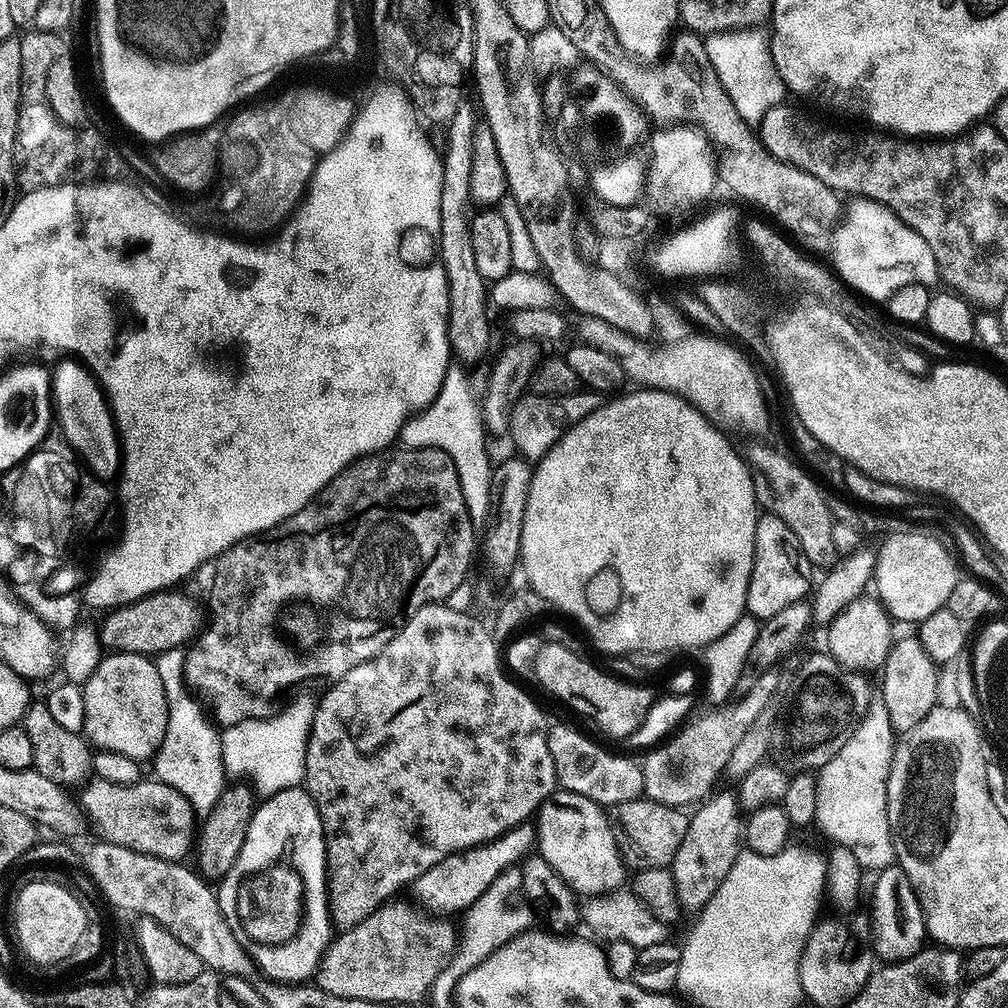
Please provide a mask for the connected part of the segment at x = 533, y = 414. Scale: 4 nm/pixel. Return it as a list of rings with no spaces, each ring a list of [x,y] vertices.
[[[577,390],[568,396],[541,396],[539,394],[525,394],[516,401],[512,408],[512,422],[510,425],[510,441],[517,448],[519,455],[530,462],[538,462],[567,434],[586,414],[594,414],[602,403],[599,392],[591,390]]]

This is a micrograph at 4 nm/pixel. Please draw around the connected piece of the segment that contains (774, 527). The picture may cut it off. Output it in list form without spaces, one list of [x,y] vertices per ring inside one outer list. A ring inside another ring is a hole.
[[[761,515],[756,521],[756,537],[754,538],[754,566],[748,583],[746,594],[746,612],[763,622],[778,614],[778,610],[786,610],[786,606],[801,603],[809,595],[814,584],[814,566],[806,558],[798,538],[776,516]]]

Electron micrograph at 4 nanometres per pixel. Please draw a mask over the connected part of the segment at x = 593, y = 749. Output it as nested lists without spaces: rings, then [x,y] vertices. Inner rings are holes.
[[[553,723],[548,730],[550,758],[554,758],[557,785],[565,792],[582,794],[601,806],[615,806],[627,800],[641,799],[644,791],[644,770],[628,756],[619,756],[568,724]]]

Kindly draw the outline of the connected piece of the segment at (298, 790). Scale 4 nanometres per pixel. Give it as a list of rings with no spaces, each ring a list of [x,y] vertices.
[[[303,787],[287,788],[267,797],[252,813],[246,842],[234,858],[234,866],[218,884],[220,909],[240,945],[245,948],[269,981],[300,986],[317,975],[324,953],[334,939],[332,915],[328,912],[328,863],[324,831],[318,810]]]

